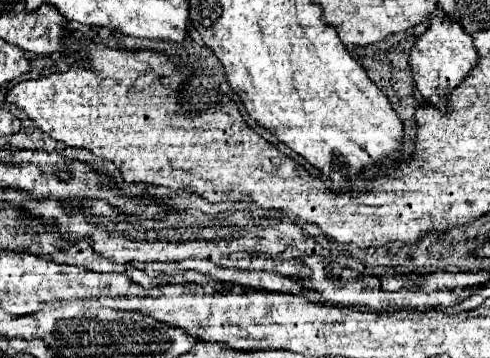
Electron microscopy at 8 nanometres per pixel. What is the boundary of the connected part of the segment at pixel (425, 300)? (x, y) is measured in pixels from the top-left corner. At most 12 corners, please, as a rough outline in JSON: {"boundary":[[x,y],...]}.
{"boundary":[[322,262],[300,283],[336,305],[452,307],[474,289],[382,291],[376,277],[330,277]]}

